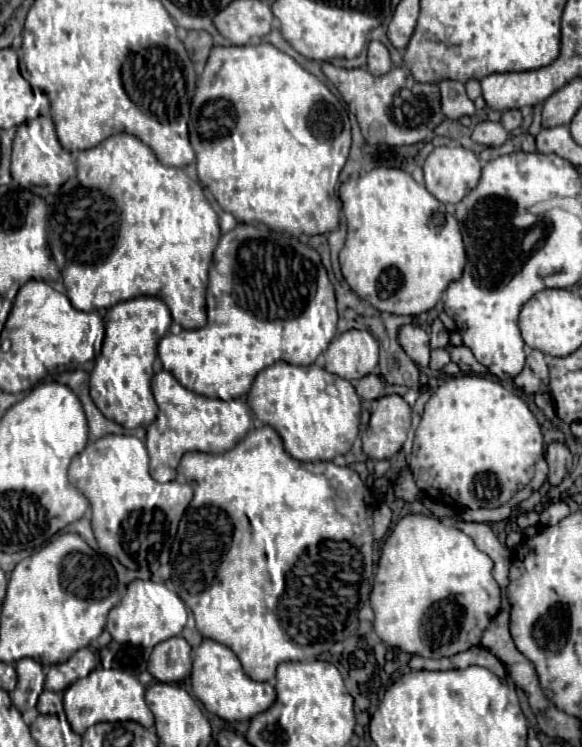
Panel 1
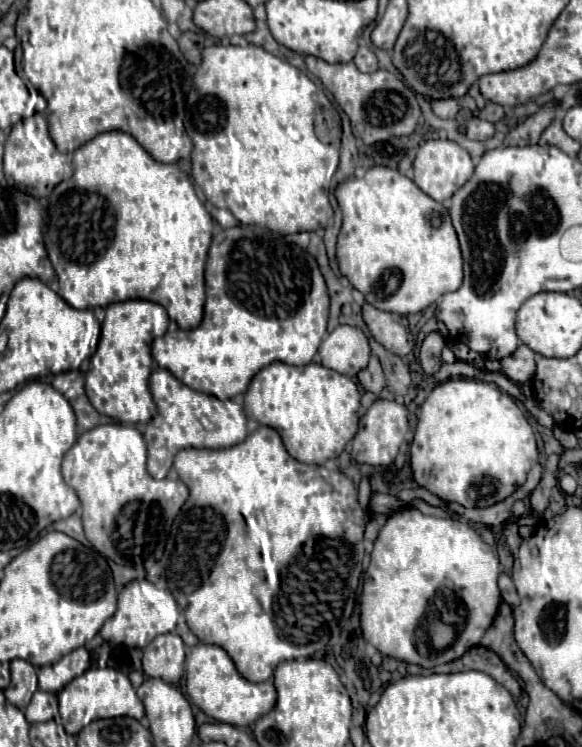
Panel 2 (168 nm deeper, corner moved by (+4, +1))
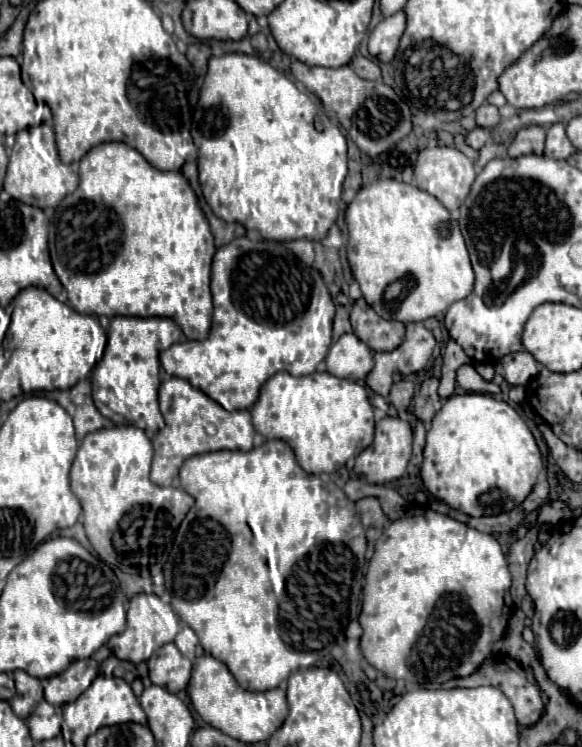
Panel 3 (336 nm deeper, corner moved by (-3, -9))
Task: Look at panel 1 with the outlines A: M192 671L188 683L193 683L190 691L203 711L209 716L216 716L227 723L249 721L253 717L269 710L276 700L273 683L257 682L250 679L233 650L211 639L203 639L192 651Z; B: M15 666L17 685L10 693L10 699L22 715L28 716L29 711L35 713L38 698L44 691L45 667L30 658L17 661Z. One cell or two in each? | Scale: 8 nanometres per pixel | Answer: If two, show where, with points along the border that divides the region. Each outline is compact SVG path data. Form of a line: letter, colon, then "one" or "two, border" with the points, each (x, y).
A: one
B: one

